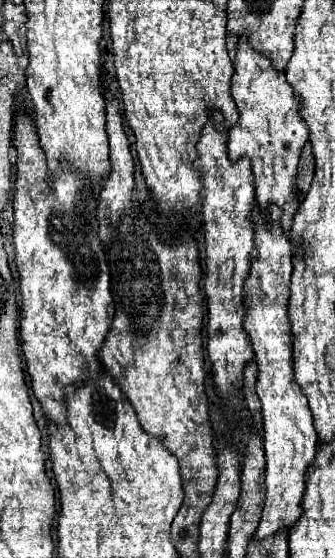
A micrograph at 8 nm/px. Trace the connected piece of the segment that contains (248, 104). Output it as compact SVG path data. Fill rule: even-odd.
M246 35L240 37L236 47L230 91L240 117L238 123L228 131L228 155L250 157L258 205L264 213L266 205L278 205L282 209L280 223L290 238L290 225L293 223L294 213L298 211L296 167L300 149L308 141L308 127L300 115L302 105L288 85L284 71L278 71L264 53L258 53L248 43Z

